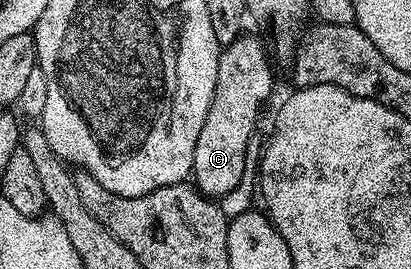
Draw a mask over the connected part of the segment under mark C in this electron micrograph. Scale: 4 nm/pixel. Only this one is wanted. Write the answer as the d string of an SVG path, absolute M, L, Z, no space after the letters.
M241 34L221 50L214 101L210 101L206 121L202 121L202 133L198 133L198 145L194 145L191 178L202 194L228 195L243 181L248 167L248 146L252 143L260 110L272 95L272 67L269 48L265 40L263 43L256 35Z

